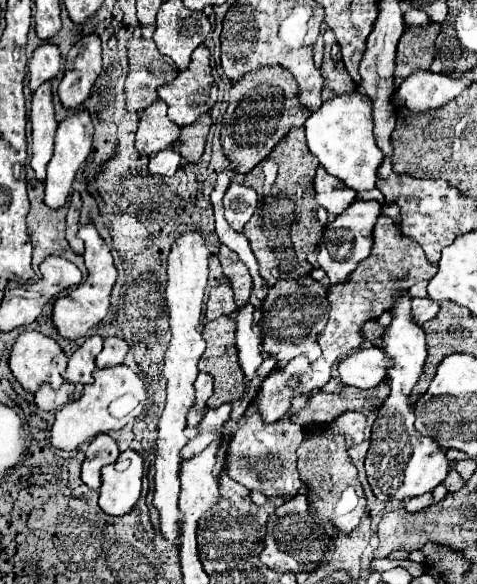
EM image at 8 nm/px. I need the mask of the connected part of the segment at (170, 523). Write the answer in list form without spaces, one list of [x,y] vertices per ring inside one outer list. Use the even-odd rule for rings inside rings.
[[[187,229],[173,245],[169,253],[169,265],[167,265],[167,289],[165,289],[165,301],[169,307],[169,329],[173,333],[169,347],[165,351],[165,363],[163,363],[163,375],[167,379],[167,403],[159,417],[159,439],[157,439],[157,459],[155,459],[155,497],[153,505],[159,509],[161,517],[161,533],[171,543],[179,543],[179,521],[181,513],[177,507],[179,499],[179,463],[181,455],[179,451],[187,445],[185,437],[185,425],[187,425],[187,411],[195,403],[195,377],[199,373],[197,363],[205,351],[205,341],[201,337],[201,311],[203,311],[203,295],[207,285],[207,257],[209,251],[203,243],[203,237],[195,229]]]

